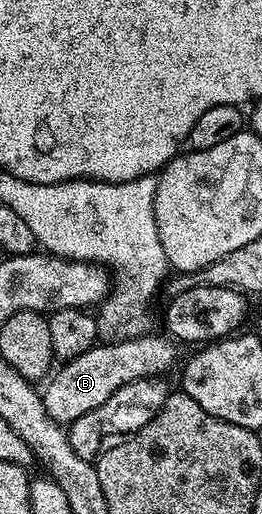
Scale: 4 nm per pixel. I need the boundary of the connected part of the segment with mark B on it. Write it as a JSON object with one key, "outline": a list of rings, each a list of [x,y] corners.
{"outline":[[[150,336],[127,337],[125,341],[98,343],[93,349],[84,351],[84,355],[65,362],[61,366],[62,370],[58,374],[55,372],[45,382],[46,390],[41,390],[40,396],[47,415],[59,425],[69,427],[76,419],[80,419],[80,415],[88,415],[88,411],[100,407],[100,403],[108,400],[120,387],[133,381],[162,375],[165,369],[172,368],[174,360],[178,357],[179,346],[169,336]]]}

